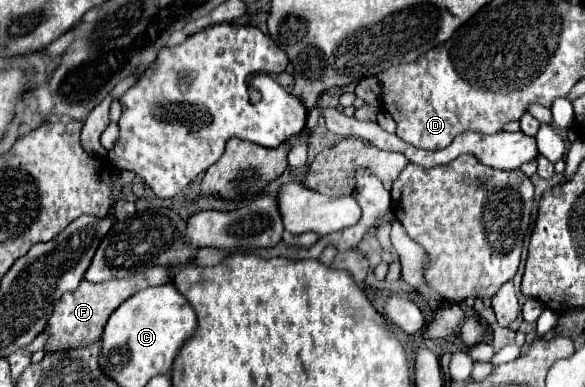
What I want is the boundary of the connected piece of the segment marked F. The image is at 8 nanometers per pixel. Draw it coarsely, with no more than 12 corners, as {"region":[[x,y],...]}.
{"region":[[169,268],[89,284],[49,314],[45,354],[97,342],[127,298],[169,282]]}

